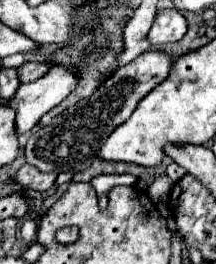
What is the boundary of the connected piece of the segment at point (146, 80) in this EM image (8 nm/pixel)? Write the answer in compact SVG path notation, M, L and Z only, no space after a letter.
M145 51L131 63L119 67L89 99L83 99L77 105L69 107L67 111L57 115L47 127L37 125L31 131L31 165L45 173L85 171L97 159L99 149L113 133L113 129L125 123L139 105L139 101L161 81L167 79L173 63L175 57L165 51Z

